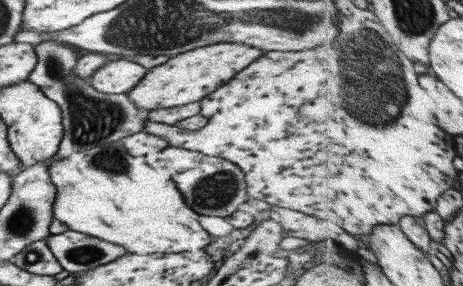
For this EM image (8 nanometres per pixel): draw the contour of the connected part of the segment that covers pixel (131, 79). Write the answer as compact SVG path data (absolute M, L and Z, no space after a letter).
M113 57L90 77L89 83L101 93L127 94L148 72L147 68L129 59Z

